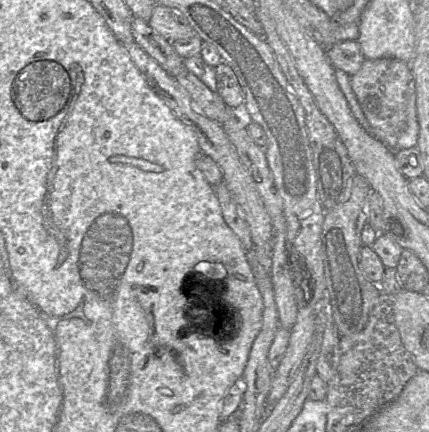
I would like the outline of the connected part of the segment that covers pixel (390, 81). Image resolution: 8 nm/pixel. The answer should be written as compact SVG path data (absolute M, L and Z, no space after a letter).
M393 57L365 59L359 71L350 75L353 92L373 128L372 135L393 151L406 127L408 87L412 81L410 63Z

